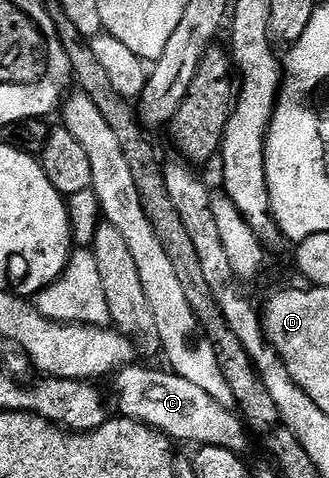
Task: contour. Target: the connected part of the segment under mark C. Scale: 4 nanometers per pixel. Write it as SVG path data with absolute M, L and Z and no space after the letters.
M133 364L124 370L117 370L114 375L119 417L132 418L135 422L151 426L177 443L196 442L197 447L221 446L227 450L244 452L250 434L245 419L235 409L223 406L209 393L178 374L164 368L147 370L140 365Z

